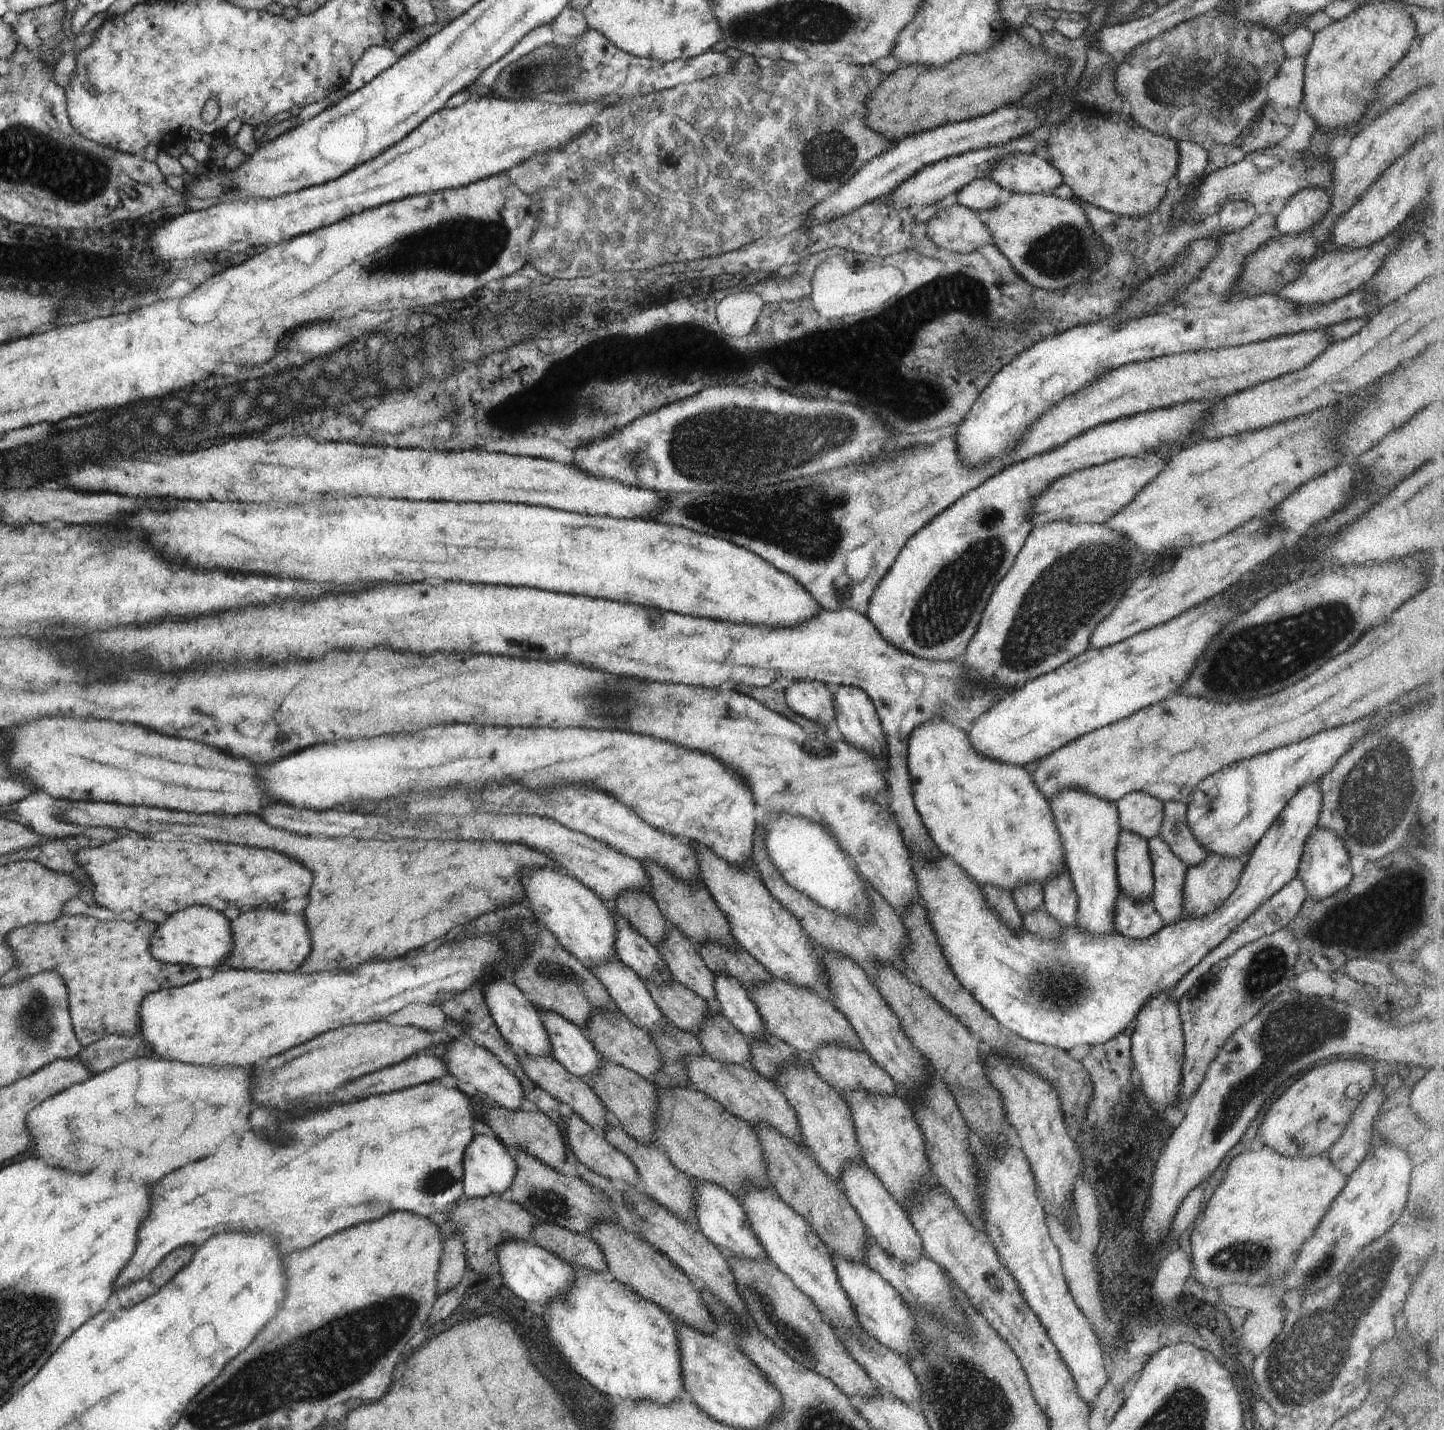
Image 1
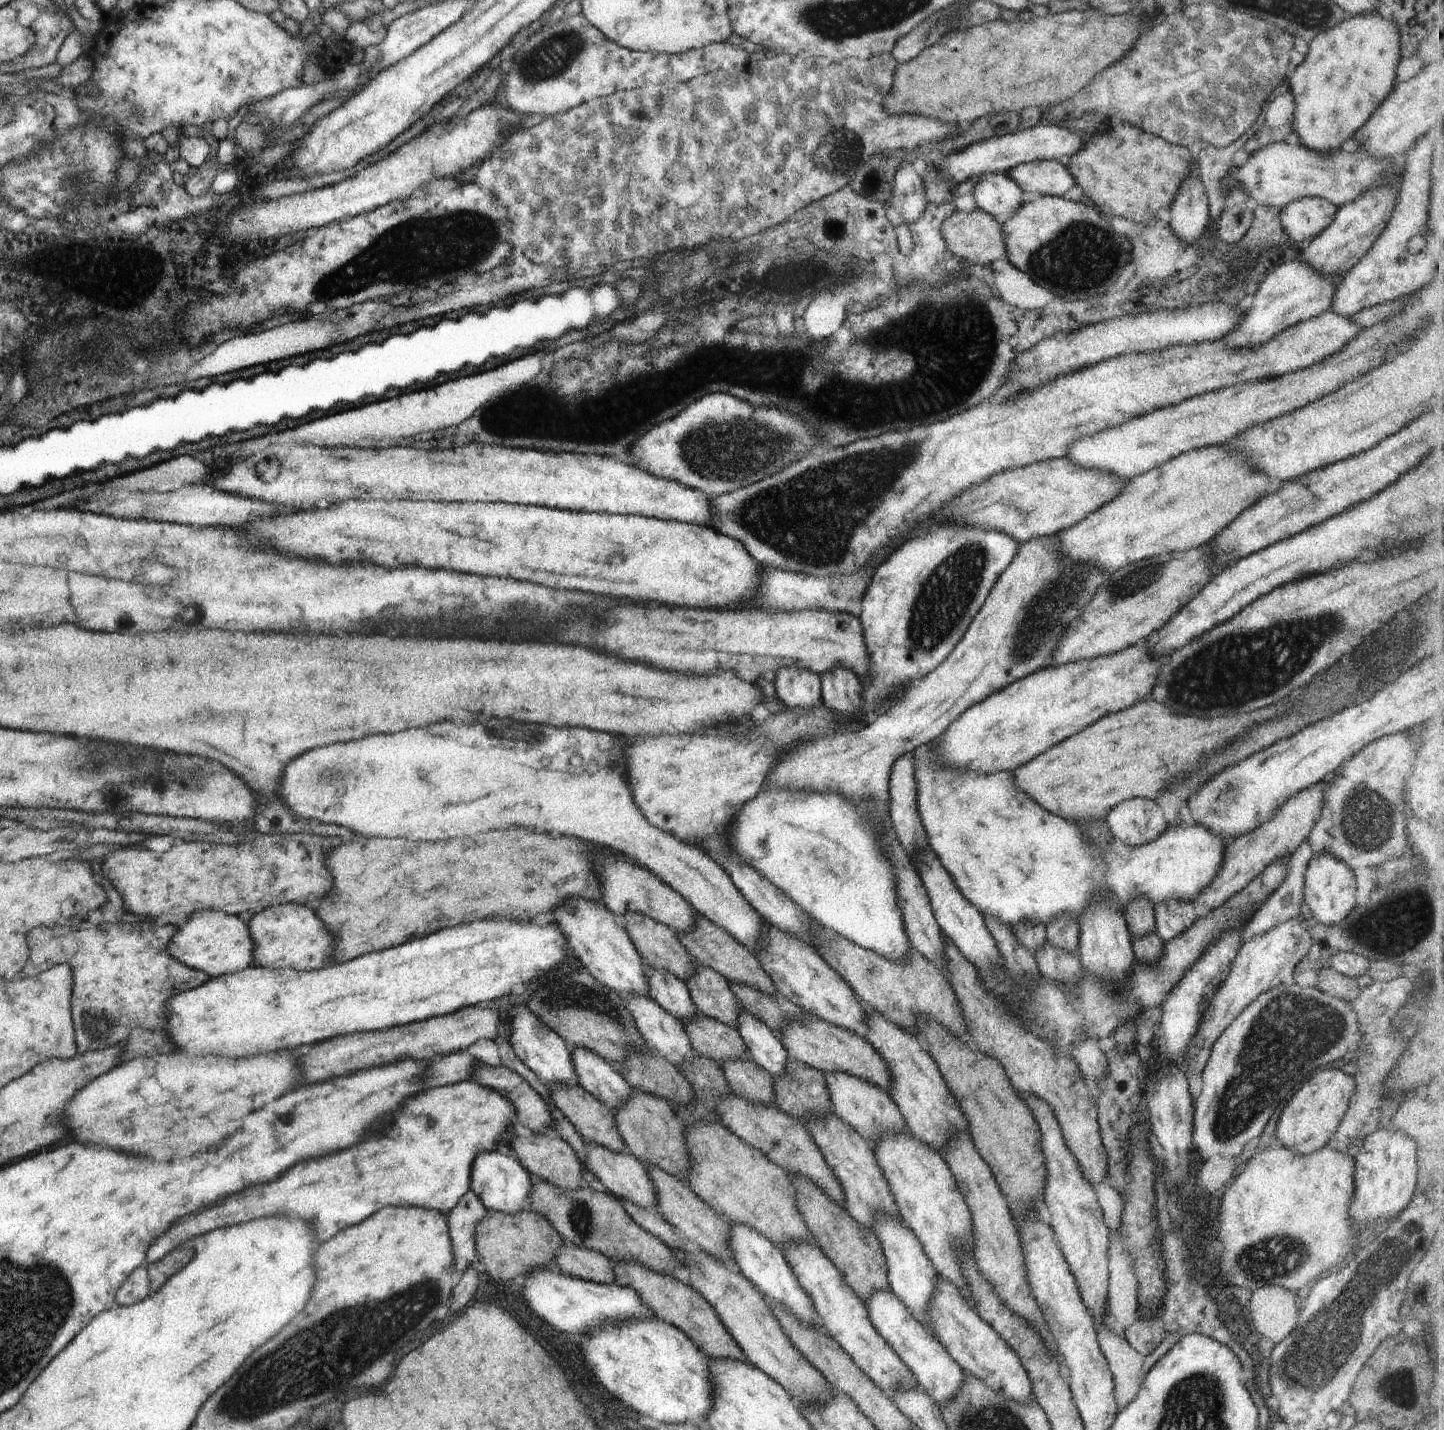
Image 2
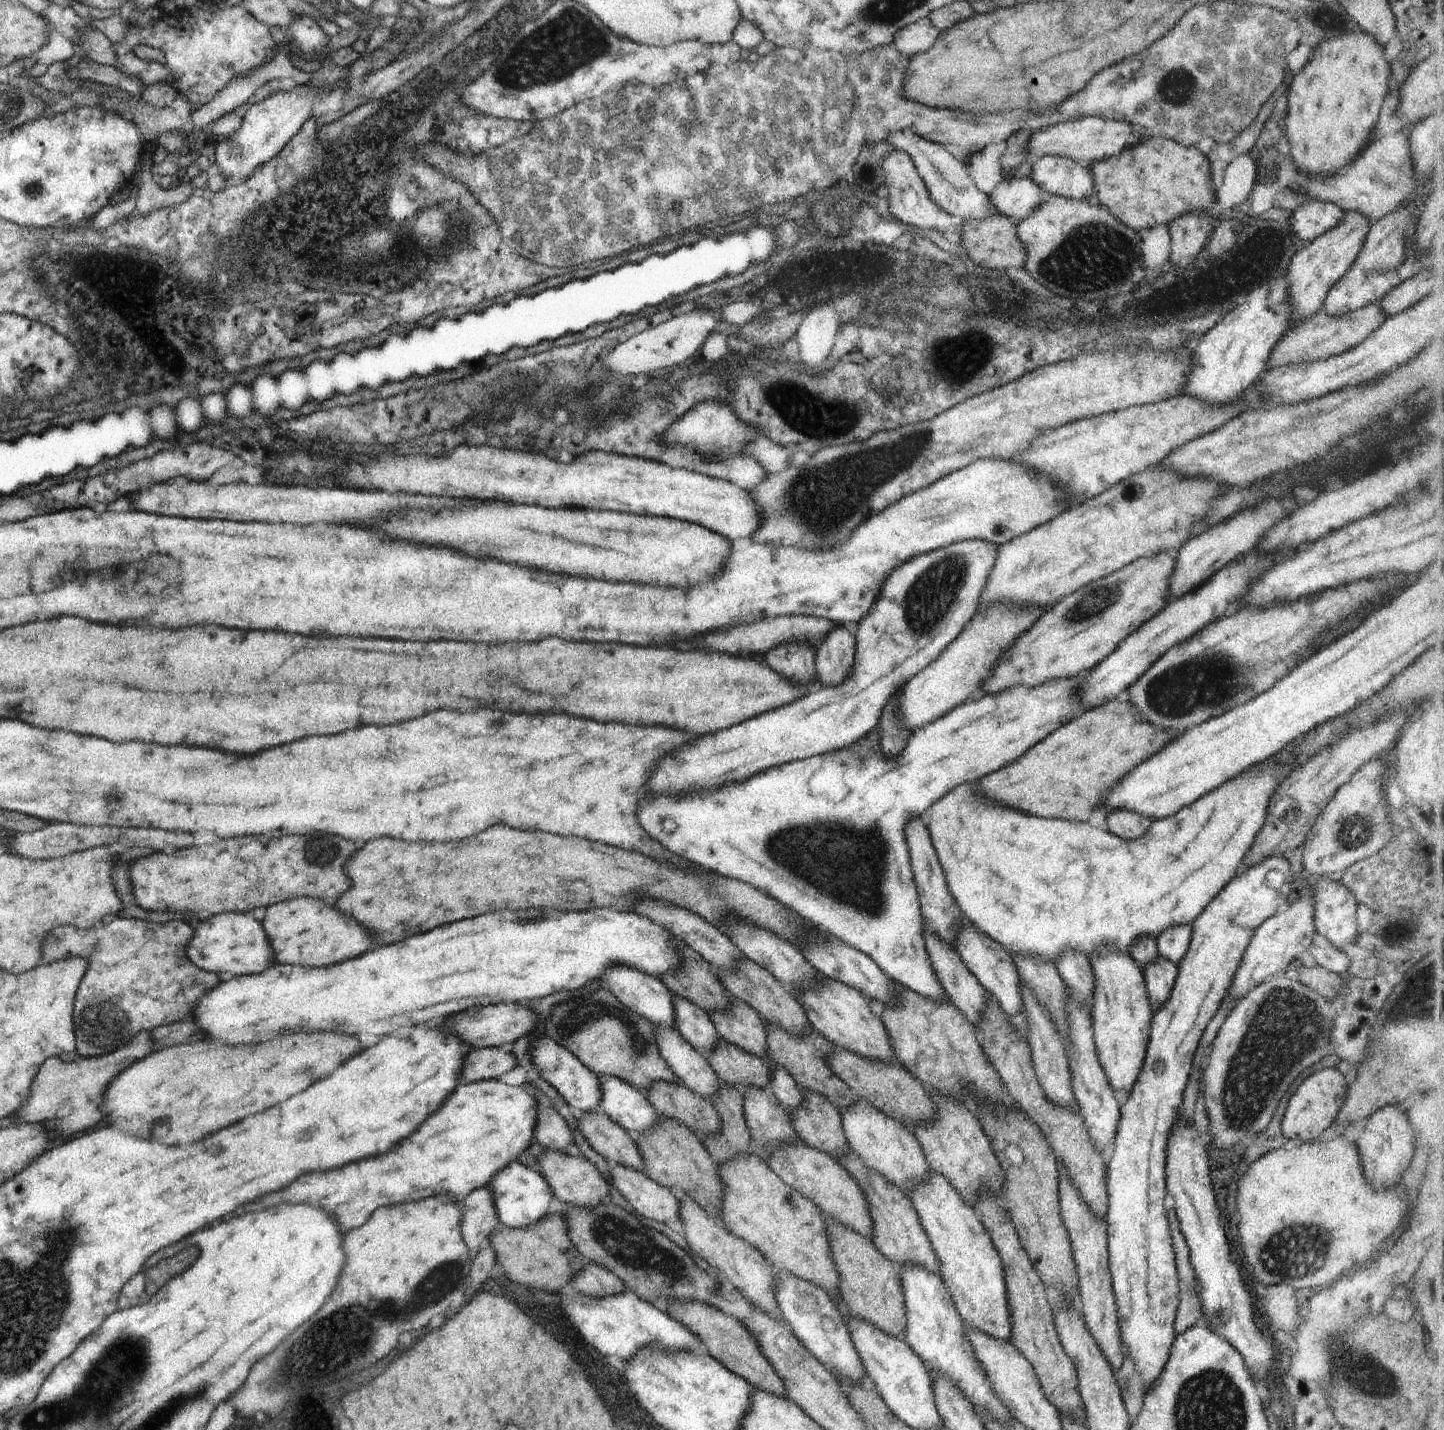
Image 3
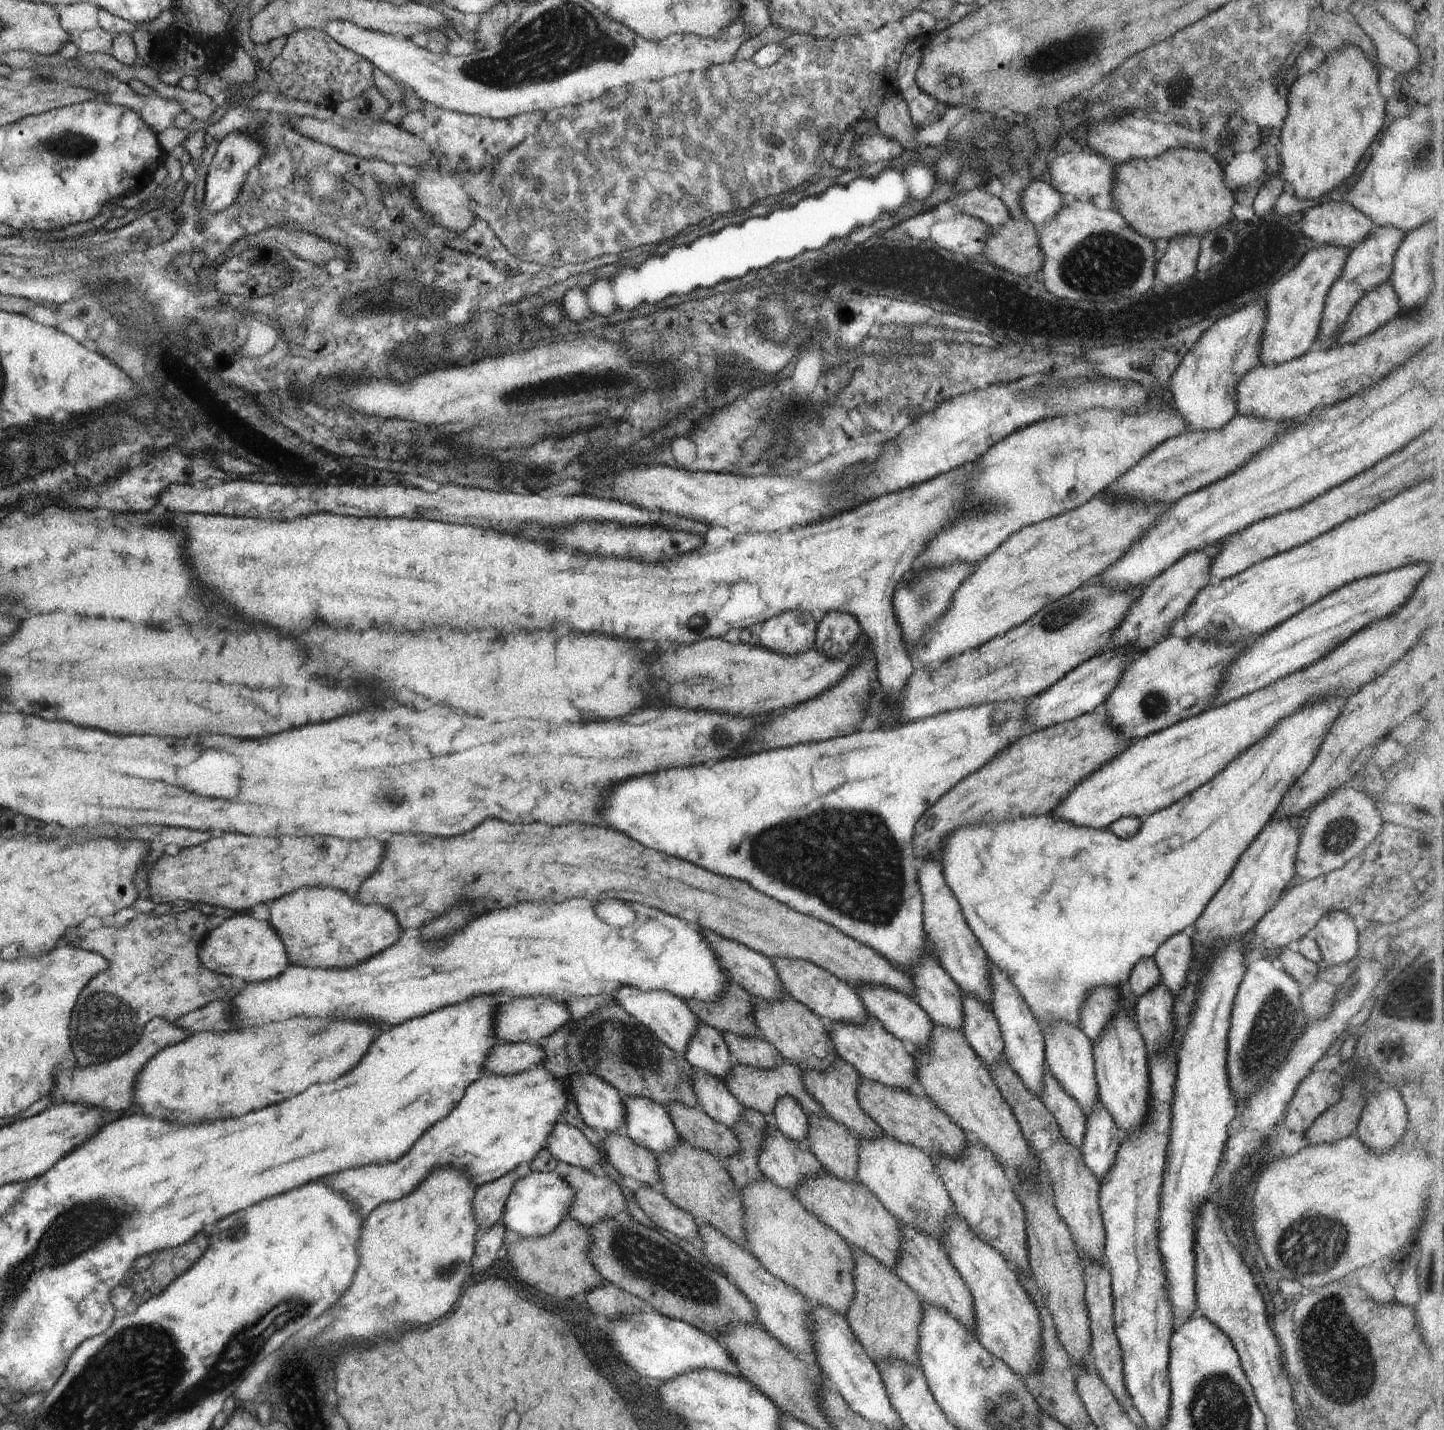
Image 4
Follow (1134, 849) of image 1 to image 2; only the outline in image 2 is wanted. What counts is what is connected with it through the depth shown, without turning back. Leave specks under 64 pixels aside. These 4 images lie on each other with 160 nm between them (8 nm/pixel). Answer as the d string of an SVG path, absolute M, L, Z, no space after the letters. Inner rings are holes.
M1144 895L1132 899L1123 910L1129 933L1131 935L1147 935L1155 930L1155 912Z

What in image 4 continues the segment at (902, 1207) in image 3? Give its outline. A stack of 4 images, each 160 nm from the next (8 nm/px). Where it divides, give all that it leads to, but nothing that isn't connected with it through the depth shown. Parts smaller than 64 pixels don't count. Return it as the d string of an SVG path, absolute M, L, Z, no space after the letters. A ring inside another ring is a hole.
M898 1220L901 1239L899 1240L899 1255L893 1264L893 1272L896 1273L924 1303L934 1303L960 1321L965 1329L975 1334L973 1328L973 1300L969 1288L966 1286L958 1271L952 1266L948 1255L944 1252L938 1239L921 1230L912 1228L904 1221Z

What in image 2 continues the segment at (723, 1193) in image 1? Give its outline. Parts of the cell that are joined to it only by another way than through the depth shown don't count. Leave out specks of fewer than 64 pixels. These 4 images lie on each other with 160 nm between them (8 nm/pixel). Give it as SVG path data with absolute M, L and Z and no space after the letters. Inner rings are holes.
M730 1220L727 1221L730 1224L729 1239L727 1240L728 1248L731 1250L733 1260L741 1270L741 1274L752 1282L760 1293L769 1294L772 1298L787 1306L787 1309L792 1311L792 1314L795 1314L803 1323L808 1323L809 1325L814 1325L819 1329L825 1330L820 1315L814 1308L812 1299L802 1290L800 1284L798 1284L796 1275L792 1272L791 1266L788 1266L788 1263L784 1260L780 1248L754 1227L743 1225L742 1223L730 1222Z

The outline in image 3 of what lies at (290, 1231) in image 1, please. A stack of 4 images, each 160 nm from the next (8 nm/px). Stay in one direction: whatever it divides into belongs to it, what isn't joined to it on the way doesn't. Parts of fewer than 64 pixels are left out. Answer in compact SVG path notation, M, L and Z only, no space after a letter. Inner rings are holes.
M496 1079L468 1084L459 1084L447 1097L446 1102L432 1112L430 1120L424 1120L408 1138L396 1142L392 1150L386 1154L378 1154L374 1158L366 1158L362 1162L352 1162L336 1170L328 1172L312 1172L298 1176L292 1184L282 1190L272 1191L258 1197L255 1201L244 1203L236 1207L222 1221L246 1213L255 1213L265 1208L278 1206L282 1203L294 1203L313 1206L331 1214L338 1223L340 1232L345 1233L356 1226L362 1226L370 1214L380 1206L394 1206L394 1204L421 1201L428 1197L445 1197L460 1204L474 1189L487 1186L488 1179L504 1168L532 1142L533 1130L536 1122L538 1102L534 1098L532 1087L508 1085Z

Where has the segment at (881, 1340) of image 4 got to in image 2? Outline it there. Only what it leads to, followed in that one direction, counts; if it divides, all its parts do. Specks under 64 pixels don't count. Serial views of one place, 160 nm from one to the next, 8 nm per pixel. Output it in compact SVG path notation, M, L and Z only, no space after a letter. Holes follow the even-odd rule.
M787 1172L795 1188L795 1205L814 1243L844 1275L852 1290L864 1300L873 1290L889 1290L883 1248L874 1230L861 1225L852 1215L830 1198L815 1182L804 1175Z

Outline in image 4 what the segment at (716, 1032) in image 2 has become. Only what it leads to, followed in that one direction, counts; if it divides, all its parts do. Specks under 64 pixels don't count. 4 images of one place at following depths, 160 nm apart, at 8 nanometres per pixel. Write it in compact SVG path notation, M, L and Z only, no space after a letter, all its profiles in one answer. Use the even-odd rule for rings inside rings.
M785 1060L776 1068L768 1070L754 1068L738 1062L732 1066L731 1071L723 1078L723 1082L744 1107L756 1109L764 1116L771 1118L776 1101L782 1095L788 1095L794 1097L803 1106L806 1114L826 1117L826 1111L821 1107L821 1104L815 1101L804 1088L801 1074L800 1068L794 1062L790 1062L790 1060Z

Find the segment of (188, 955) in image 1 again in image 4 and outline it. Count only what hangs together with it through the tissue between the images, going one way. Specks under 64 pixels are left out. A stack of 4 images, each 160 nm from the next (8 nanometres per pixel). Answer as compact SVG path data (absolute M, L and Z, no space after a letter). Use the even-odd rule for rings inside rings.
M232 916L228 920L220 923L214 930L208 932L208 938L202 942L198 954L202 964L211 971L244 979L245 982L262 982L280 976L283 970L291 964L289 961L284 943L280 940L278 933L270 926L267 921L254 920L252 916Z

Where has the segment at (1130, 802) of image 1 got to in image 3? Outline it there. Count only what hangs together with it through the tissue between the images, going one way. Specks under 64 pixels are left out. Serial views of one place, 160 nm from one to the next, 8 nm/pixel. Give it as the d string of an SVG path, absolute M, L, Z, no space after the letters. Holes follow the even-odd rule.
M1114 809L1107 812L1108 831L1127 841L1139 839L1148 832L1154 820L1130 809Z

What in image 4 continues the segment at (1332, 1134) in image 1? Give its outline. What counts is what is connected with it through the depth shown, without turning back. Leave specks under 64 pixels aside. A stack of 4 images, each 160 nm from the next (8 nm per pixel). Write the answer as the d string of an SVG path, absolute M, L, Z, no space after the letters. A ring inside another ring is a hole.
M1310 1071L1288 1104L1284 1126L1292 1132L1307 1131L1325 1110L1341 1099L1344 1083L1336 1072Z

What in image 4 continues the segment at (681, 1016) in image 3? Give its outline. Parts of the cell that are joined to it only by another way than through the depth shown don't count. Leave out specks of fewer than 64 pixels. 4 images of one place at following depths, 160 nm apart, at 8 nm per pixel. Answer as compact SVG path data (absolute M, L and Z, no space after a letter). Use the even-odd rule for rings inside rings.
M701 1020L682 1054L692 1067L718 1077L722 1082L732 1066L739 1062L731 1054L722 1033Z

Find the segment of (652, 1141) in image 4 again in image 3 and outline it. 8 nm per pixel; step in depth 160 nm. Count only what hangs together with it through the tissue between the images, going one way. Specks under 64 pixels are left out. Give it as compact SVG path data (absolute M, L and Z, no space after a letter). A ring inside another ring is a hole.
M596 1075L600 1085L600 1109L616 1124L627 1131L640 1132L651 1129L658 1113L642 1092L621 1078Z

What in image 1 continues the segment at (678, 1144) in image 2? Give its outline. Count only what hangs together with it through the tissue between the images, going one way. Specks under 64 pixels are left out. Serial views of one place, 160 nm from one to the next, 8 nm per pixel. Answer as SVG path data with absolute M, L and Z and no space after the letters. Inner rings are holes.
M600 1056L601 1065L595 1073L585 1076L583 1081L596 1093L605 1104L610 1116L632 1137L641 1143L656 1142L653 1126L657 1115L655 1084L636 1072L628 1070L606 1057Z

